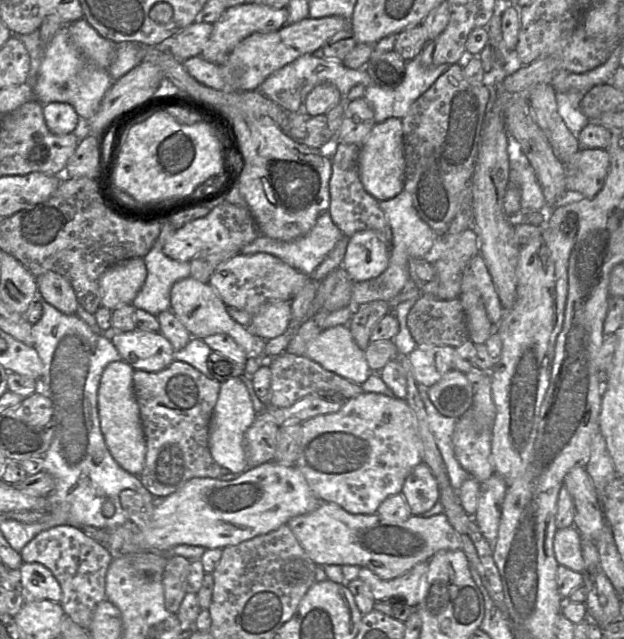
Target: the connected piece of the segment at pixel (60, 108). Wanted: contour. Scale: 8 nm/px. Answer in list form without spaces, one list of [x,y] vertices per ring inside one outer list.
[[[51,102],[43,105],[43,115],[49,131],[58,136],[80,131],[82,120],[68,103]]]

